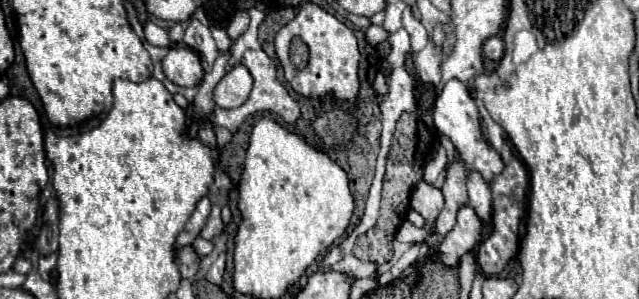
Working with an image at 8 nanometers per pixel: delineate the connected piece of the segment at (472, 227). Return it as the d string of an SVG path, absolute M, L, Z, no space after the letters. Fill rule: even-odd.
M468 205L460 209L456 227L450 233L446 233L446 237L436 247L432 247L430 255L436 257L436 261L440 261L446 267L456 267L462 255L474 249L478 241L480 241L480 219L476 211Z

